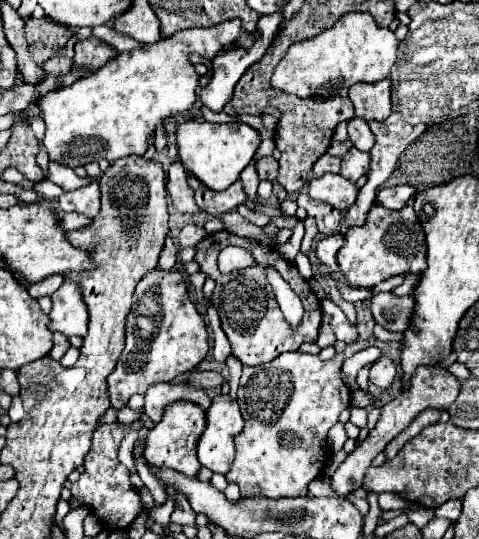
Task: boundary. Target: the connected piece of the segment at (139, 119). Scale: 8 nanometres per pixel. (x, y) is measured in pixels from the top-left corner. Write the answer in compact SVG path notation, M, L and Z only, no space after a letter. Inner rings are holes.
M237 18L211 28L179 30L171 38L143 44L141 48L111 58L107 66L87 78L79 78L79 82L67 88L53 90L47 98L39 100L47 126L43 144L49 158L75 168L87 162L99 162L101 158L115 162L131 154L143 156L157 128L169 122L169 118L187 114L197 100L195 90L199 88L201 74L197 74L189 56L199 54L205 60L213 60L231 46L249 48L253 42L255 32L243 30Z

